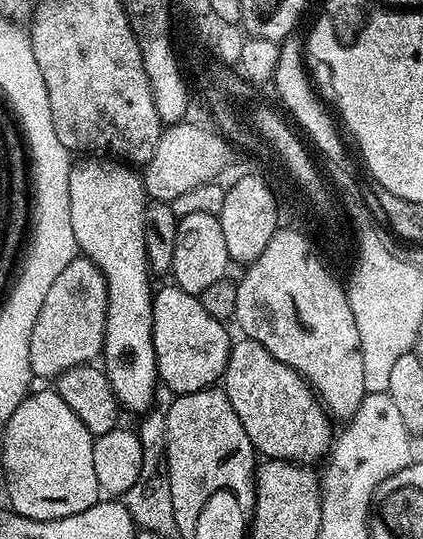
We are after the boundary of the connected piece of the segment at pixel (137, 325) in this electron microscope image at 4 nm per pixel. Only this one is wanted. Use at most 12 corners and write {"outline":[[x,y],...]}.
{"outline":[[69,174],[80,253],[107,280],[101,364],[124,409],[160,383],[144,177]]}

